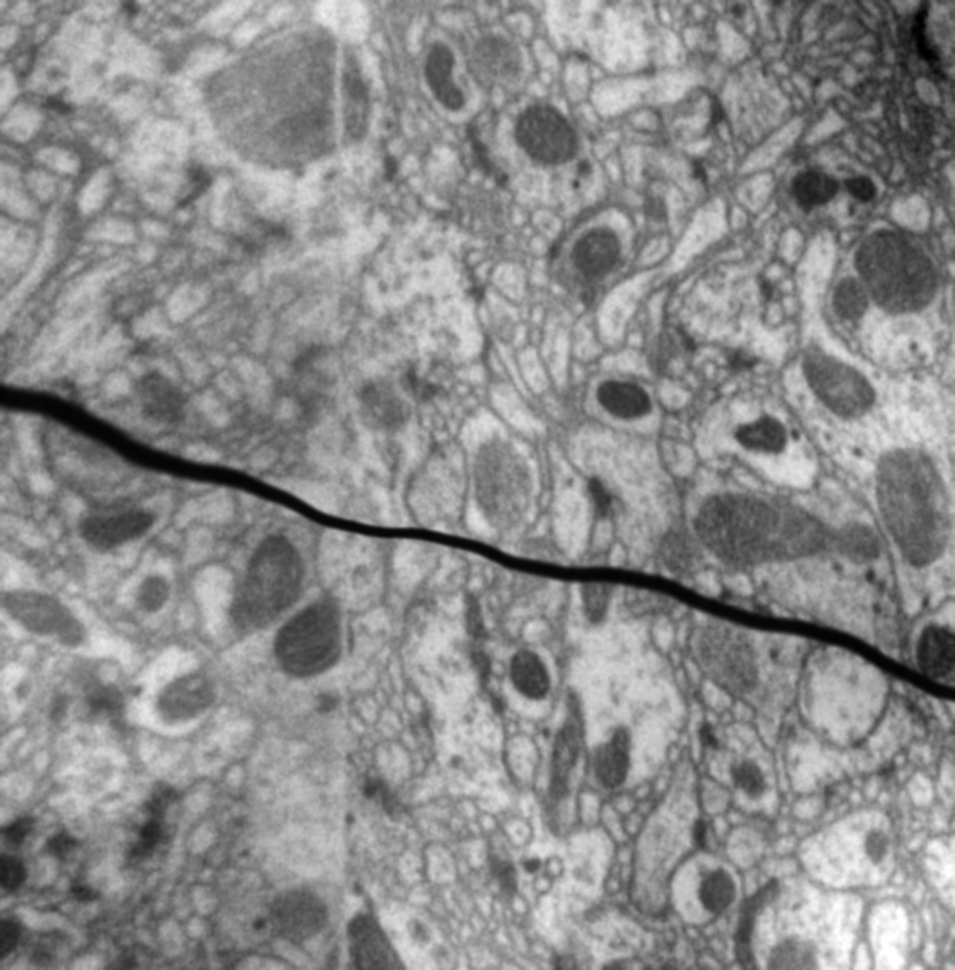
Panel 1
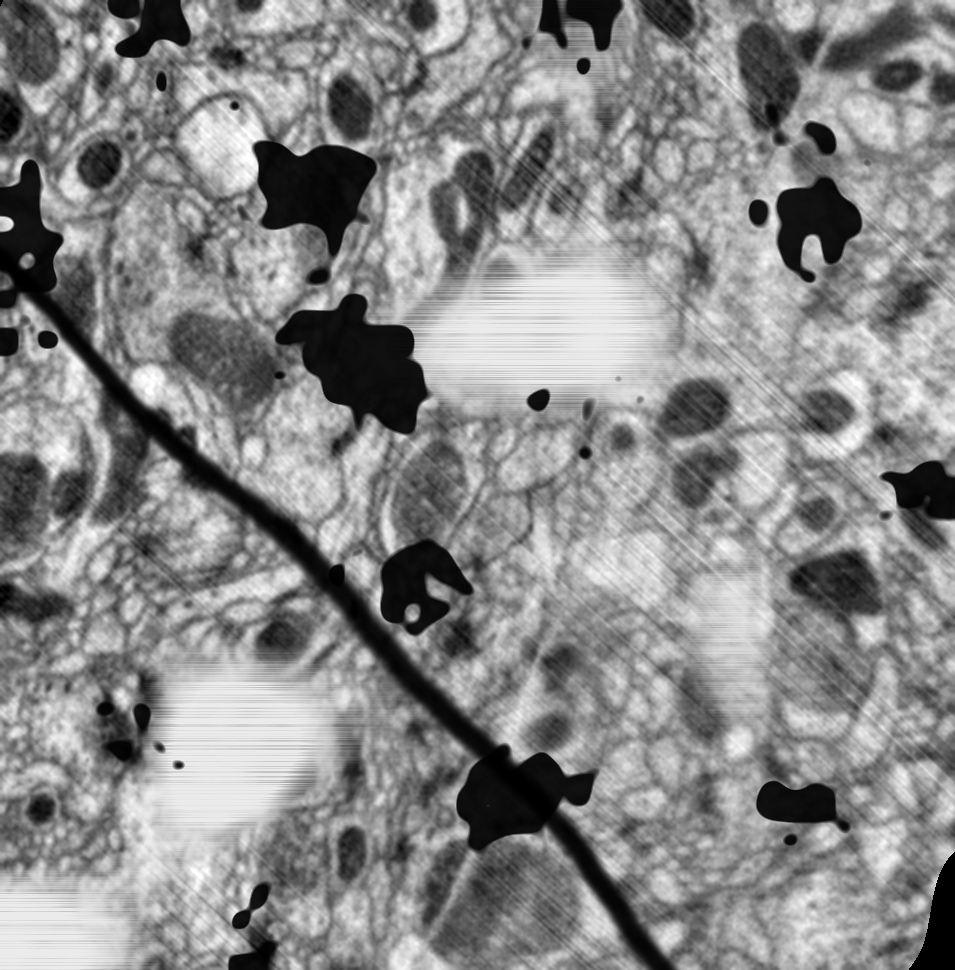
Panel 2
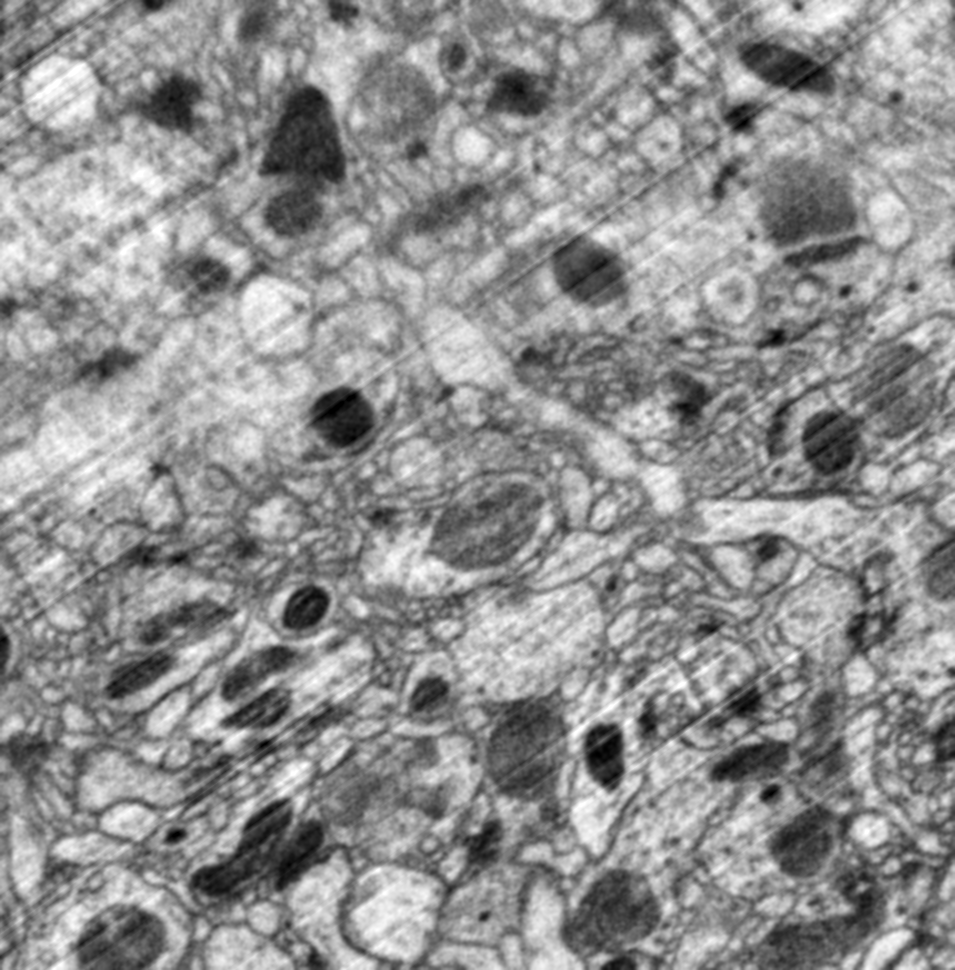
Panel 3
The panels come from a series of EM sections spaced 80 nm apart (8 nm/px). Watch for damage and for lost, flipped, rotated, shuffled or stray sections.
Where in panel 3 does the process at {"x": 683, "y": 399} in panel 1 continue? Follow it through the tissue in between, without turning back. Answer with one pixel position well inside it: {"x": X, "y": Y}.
{"x": 623, "y": 630}

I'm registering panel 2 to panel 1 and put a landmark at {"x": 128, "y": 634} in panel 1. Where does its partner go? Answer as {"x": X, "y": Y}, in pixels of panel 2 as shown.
{"x": 864, "y": 485}

